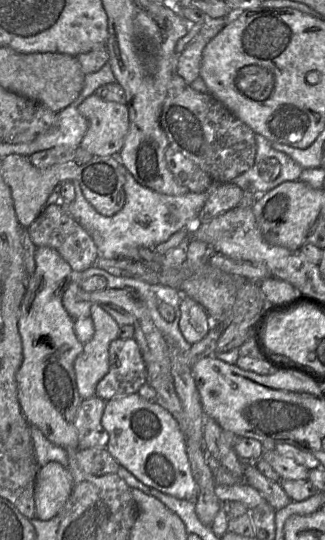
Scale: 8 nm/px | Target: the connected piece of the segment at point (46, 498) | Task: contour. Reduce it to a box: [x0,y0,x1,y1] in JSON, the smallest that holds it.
[35,461,73,520]

